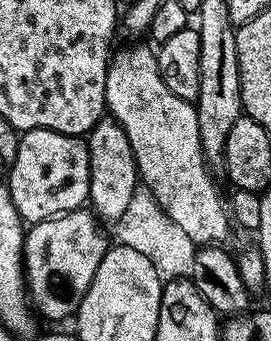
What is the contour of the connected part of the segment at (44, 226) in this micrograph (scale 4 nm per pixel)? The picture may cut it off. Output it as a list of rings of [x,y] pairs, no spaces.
[[[81,207],[59,217],[37,221],[25,232],[24,279],[30,304],[41,318],[60,321],[75,314],[86,291],[90,291],[102,255],[106,255],[110,247],[103,228],[105,226],[91,208]]]

